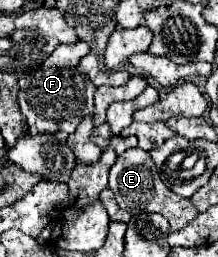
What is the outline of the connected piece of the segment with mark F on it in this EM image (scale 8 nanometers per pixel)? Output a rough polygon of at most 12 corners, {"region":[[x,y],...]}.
{"region":[[85,42],[59,44],[19,80],[37,134],[73,134],[97,86]]}

